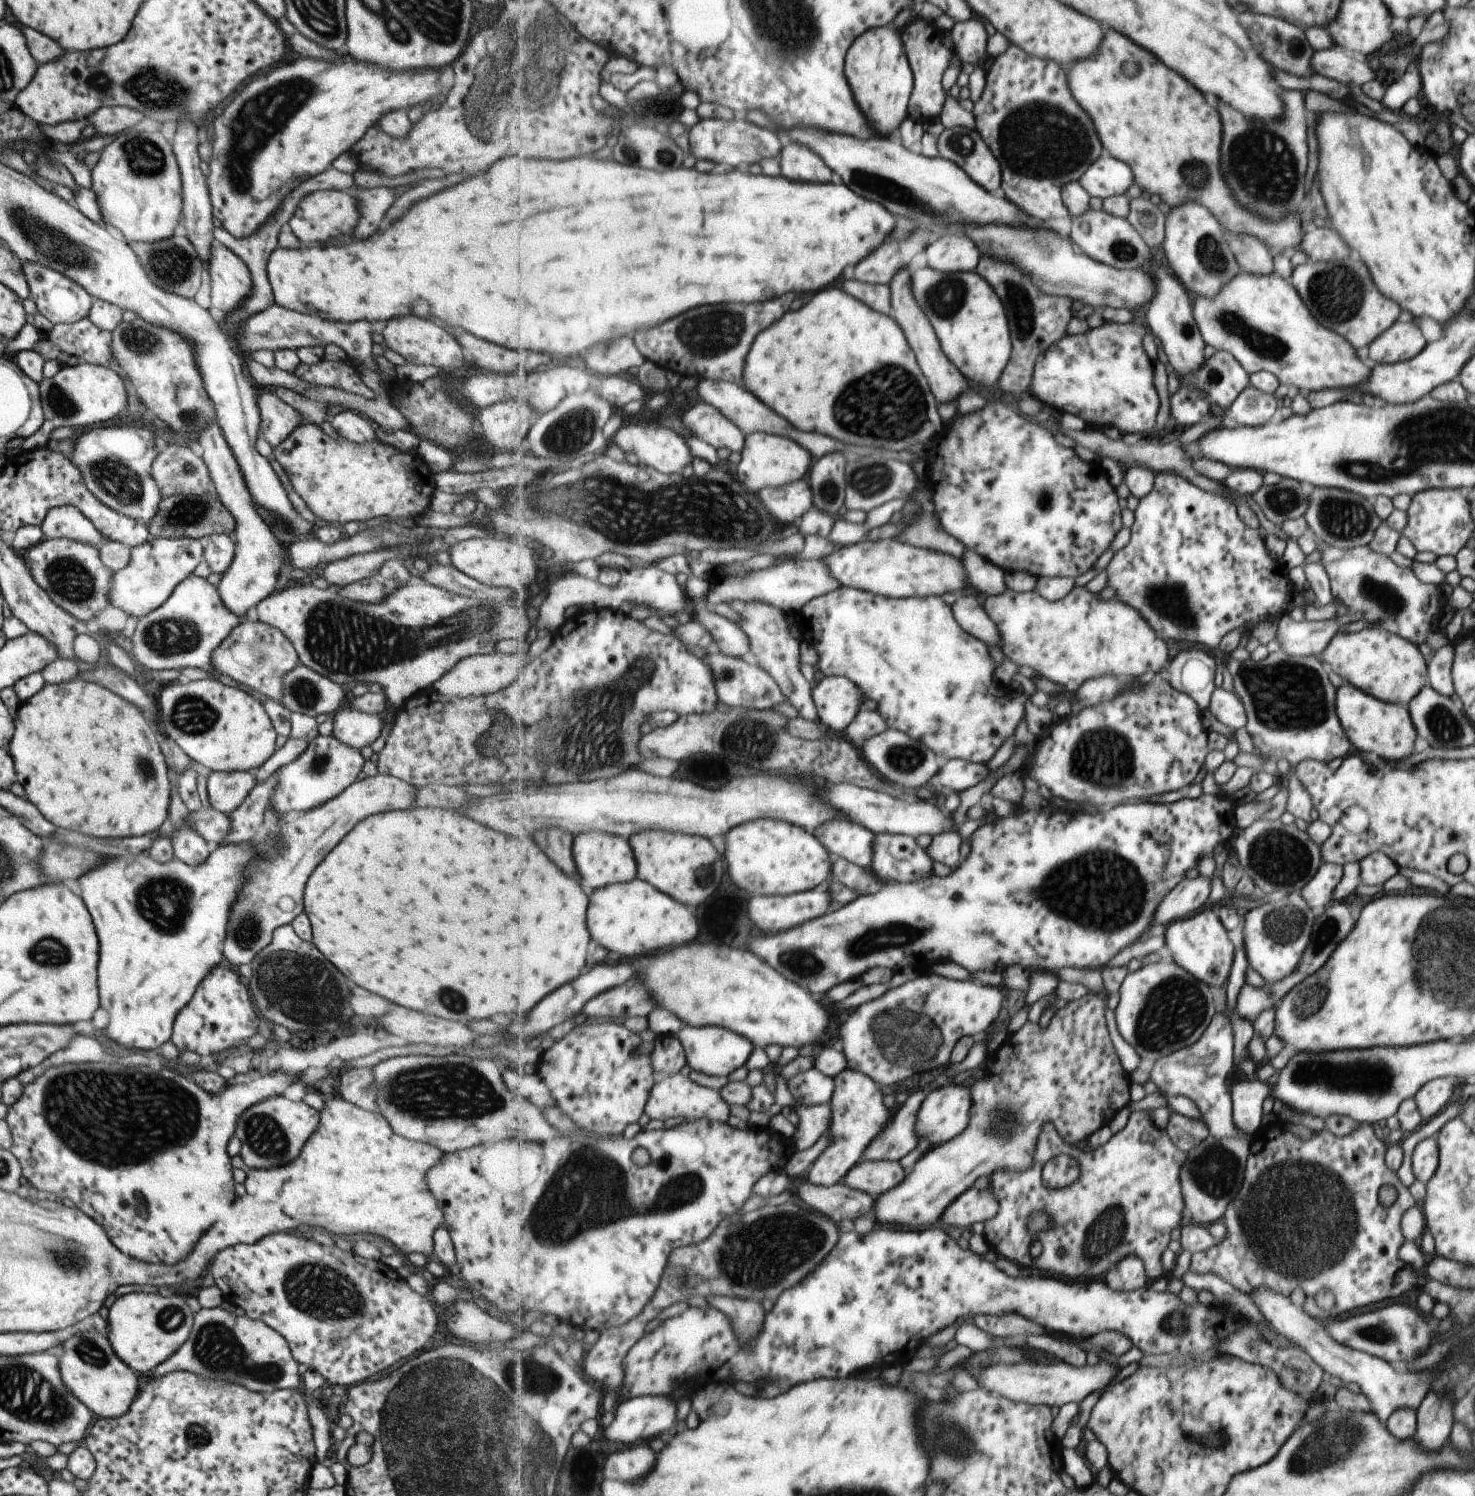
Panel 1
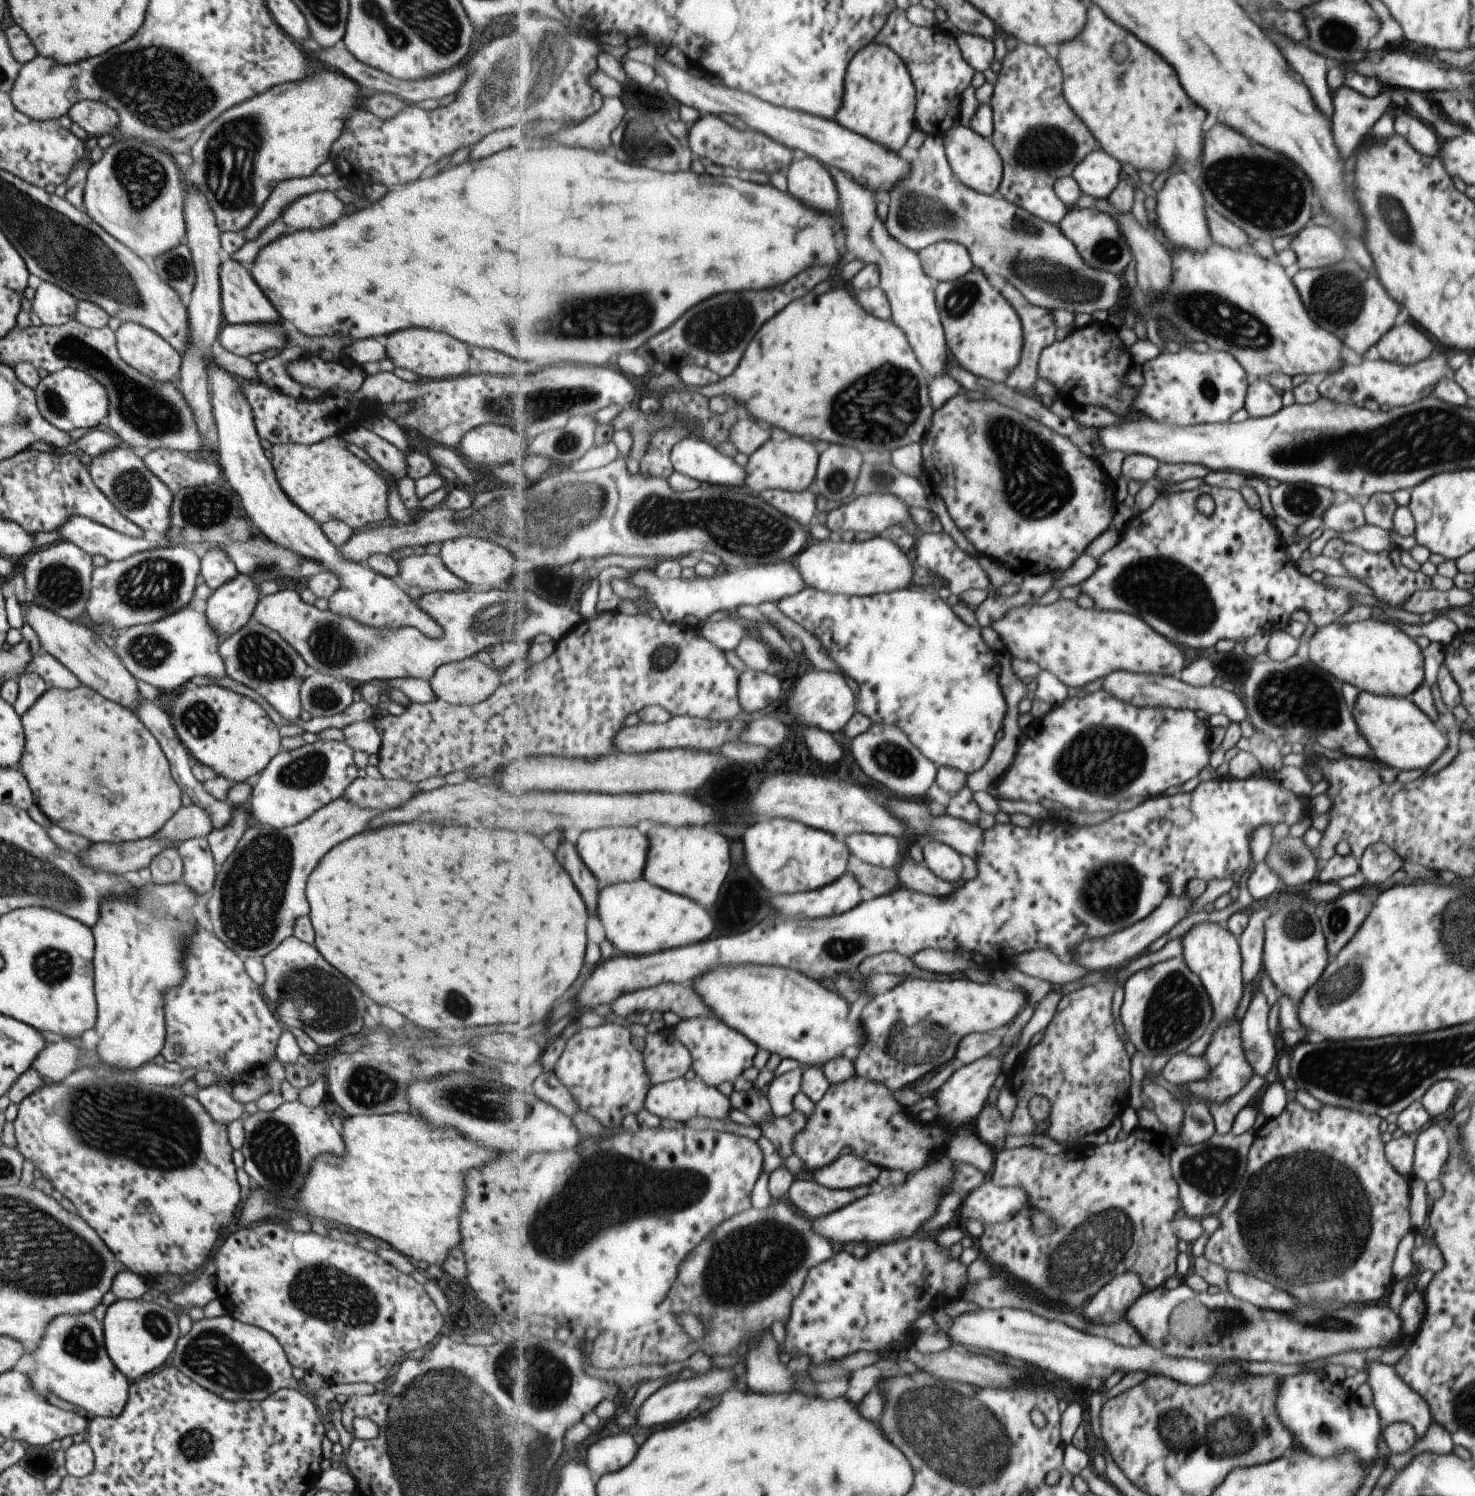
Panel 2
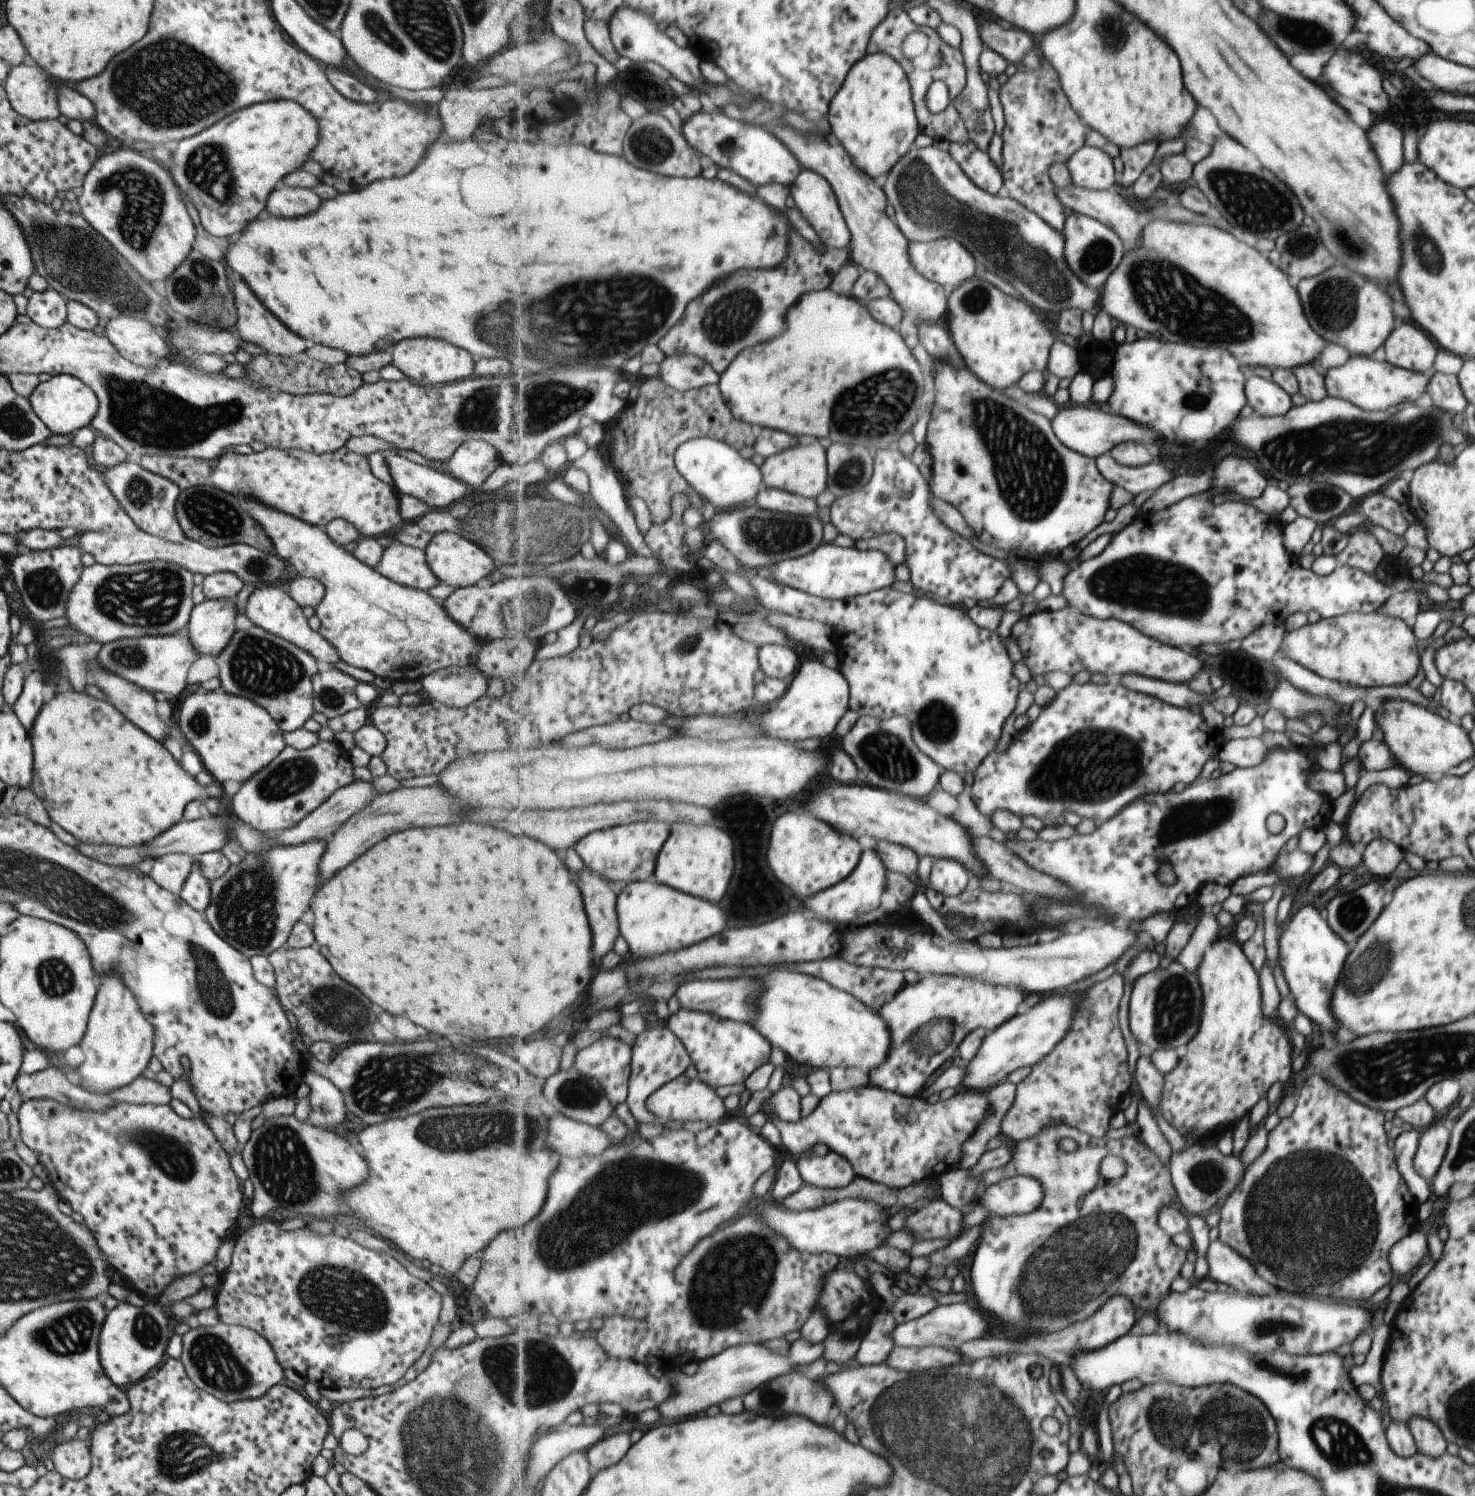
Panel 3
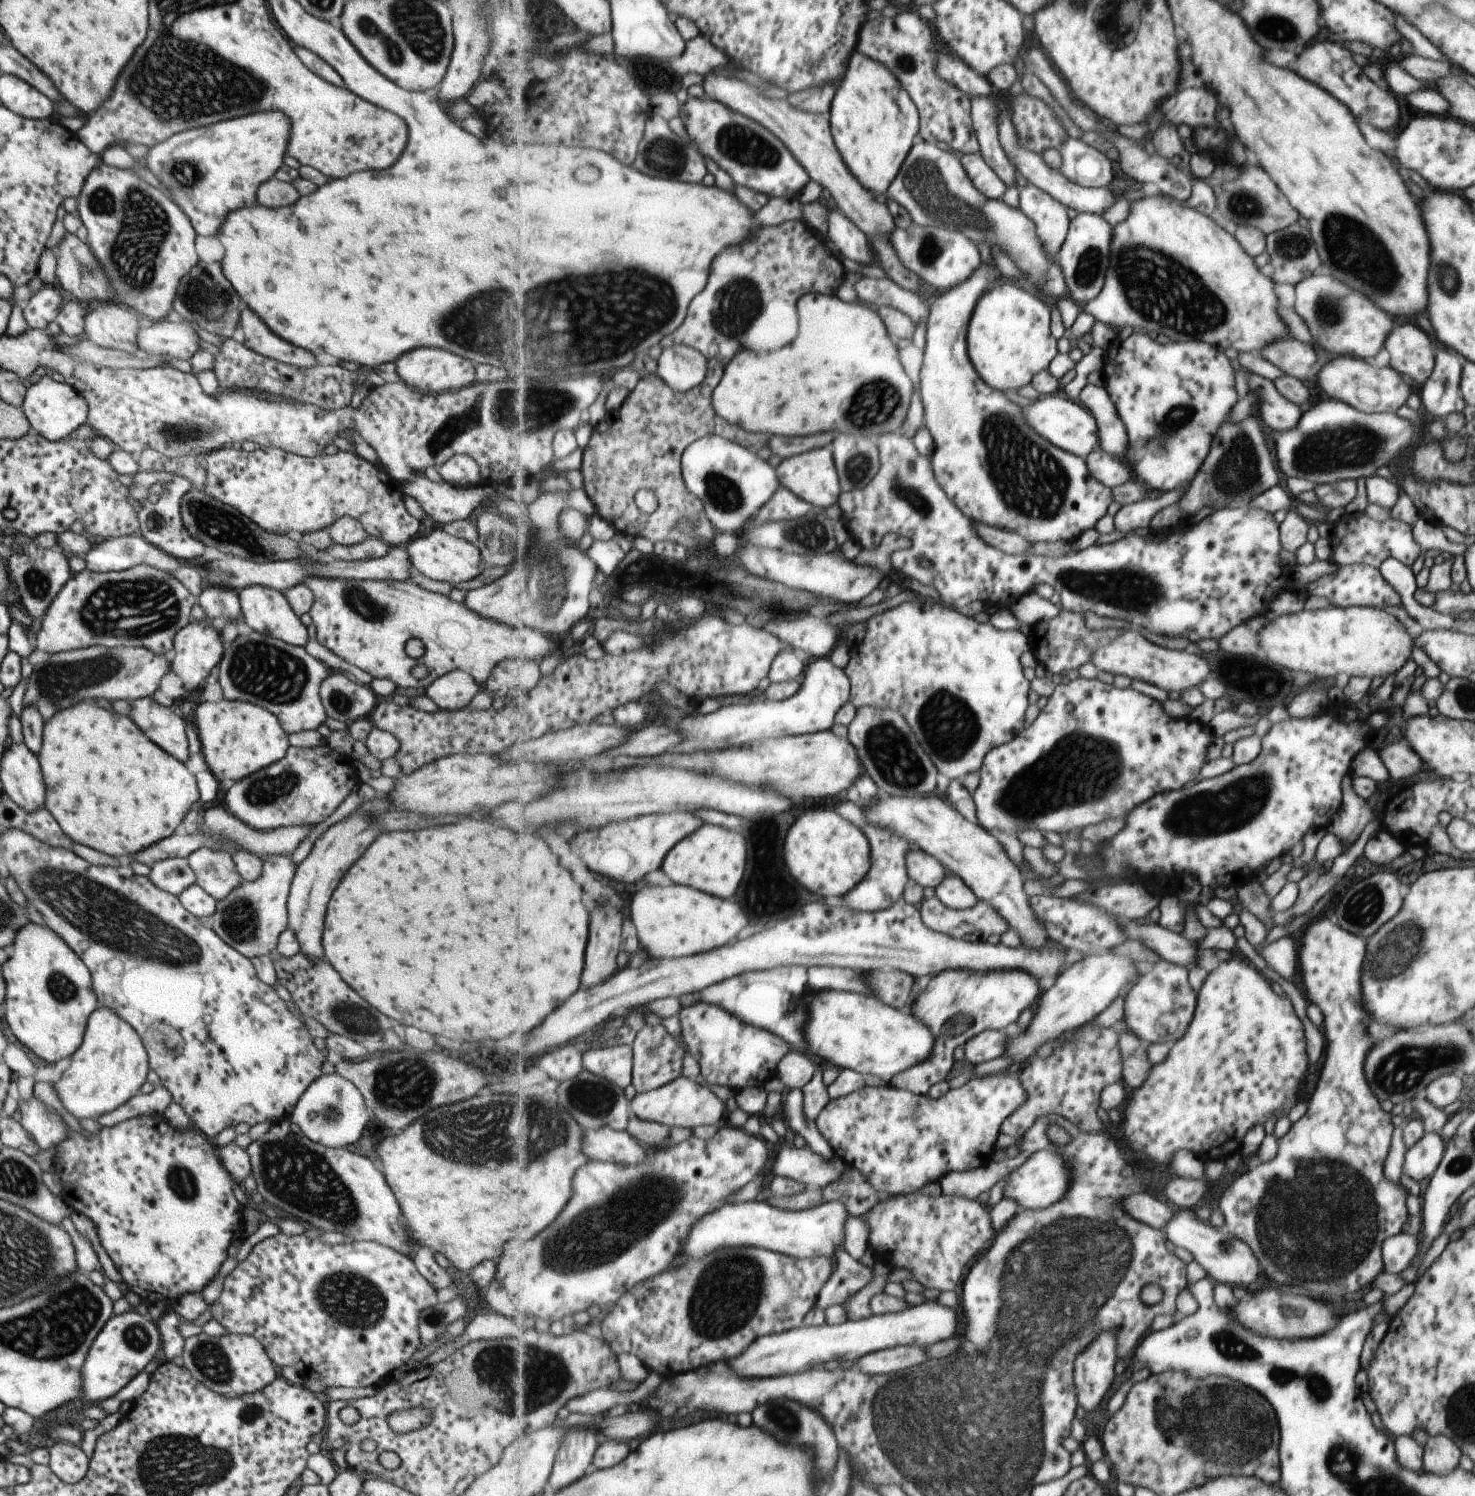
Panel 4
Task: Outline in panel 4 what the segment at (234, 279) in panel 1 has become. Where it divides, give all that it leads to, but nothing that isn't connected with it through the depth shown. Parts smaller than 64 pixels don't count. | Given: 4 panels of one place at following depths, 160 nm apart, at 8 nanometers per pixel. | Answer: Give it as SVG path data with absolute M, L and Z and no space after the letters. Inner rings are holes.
M247 306L240 311L238 318L243 334L243 346L249 350L289 366L312 367L313 355L304 348L293 346L273 334L268 326Z

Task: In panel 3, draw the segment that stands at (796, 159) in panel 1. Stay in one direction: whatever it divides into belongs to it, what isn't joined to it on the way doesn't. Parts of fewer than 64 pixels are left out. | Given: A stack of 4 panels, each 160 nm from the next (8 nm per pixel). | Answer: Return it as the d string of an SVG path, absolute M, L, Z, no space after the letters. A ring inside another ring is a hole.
M803 168L797 181L790 187L790 194L794 199L797 210L809 222L820 242L827 247L836 249L848 248L851 244L851 231L843 216L843 212L841 212L837 195L831 183L822 174Z

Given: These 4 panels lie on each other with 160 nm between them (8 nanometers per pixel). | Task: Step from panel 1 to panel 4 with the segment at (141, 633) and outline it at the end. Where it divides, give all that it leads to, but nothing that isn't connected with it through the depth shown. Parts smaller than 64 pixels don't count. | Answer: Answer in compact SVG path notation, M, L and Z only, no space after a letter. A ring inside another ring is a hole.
M90 646L84 649L61 651L58 653L53 653L50 658L47 658L47 660L45 660L45 662L39 662L38 664L32 666L32 671L28 676L27 690L25 691L22 698L22 704L23 707L26 707L27 705L35 705L38 713L41 715L41 718L45 722L48 718L51 718L53 714L55 714L55 712L57 712L58 710L67 708L68 706L77 704L81 701L94 702L94 698L105 698L105 700L108 700L109 702L114 701L115 699L120 701L134 701L135 699L140 699L141 697L149 697L151 696L151 694L153 694L153 691L155 689L159 688L163 678L167 676L167 673L169 671L170 662L165 658L165 655L163 653L155 654L141 647L115 647L108 649L104 646Z

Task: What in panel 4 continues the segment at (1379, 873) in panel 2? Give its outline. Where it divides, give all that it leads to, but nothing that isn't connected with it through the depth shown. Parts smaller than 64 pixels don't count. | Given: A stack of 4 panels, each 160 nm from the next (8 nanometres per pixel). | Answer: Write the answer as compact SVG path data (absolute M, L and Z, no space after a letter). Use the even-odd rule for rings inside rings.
M1380 827L1376 834L1367 840L1362 854L1373 864L1385 866L1385 864L1391 863L1393 858L1403 854L1405 849L1405 846L1395 840L1394 836Z

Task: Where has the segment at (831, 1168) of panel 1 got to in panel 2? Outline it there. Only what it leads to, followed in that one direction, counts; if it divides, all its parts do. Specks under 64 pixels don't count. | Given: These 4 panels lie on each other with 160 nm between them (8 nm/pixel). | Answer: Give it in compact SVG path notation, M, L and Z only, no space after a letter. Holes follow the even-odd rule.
M859 1075L849 1078L848 1081L834 1084L825 1093L825 1096L817 1101L814 1115L807 1121L805 1128L799 1133L794 1142L794 1152L803 1159L807 1170L810 1172L818 1171L833 1163L839 1154L843 1152L843 1148L851 1148L852 1153L857 1156L867 1158L869 1162L883 1166L883 1168L899 1168L905 1172L913 1172L919 1170L923 1166L927 1166L927 1162L931 1160L931 1156L939 1156L945 1152L945 1142L949 1138L953 1138L955 1132L951 1132L951 1128L943 1126L943 1124L935 1124L935 1126L919 1126L917 1122L913 1122L901 1108L901 1104L895 1100L895 1096L891 1094L891 1090L874 1080L869 1080Z

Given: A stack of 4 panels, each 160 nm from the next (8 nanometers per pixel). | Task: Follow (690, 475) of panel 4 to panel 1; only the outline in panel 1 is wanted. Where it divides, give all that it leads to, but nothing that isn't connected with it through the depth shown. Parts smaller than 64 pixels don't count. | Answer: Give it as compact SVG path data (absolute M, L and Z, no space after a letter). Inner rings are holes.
M637 421L625 424L612 434L610 444L619 447L624 453L634 454L640 463L656 468L665 474L679 473L693 462L693 454L687 442L671 428L657 421Z

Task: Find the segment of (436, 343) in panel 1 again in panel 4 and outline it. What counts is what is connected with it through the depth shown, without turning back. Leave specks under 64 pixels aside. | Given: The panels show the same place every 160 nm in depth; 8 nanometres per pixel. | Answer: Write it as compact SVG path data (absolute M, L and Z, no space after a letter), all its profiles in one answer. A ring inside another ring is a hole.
M419 347L400 354L394 360L394 369L406 385L423 393L452 391L474 382L474 365L470 360L433 347Z

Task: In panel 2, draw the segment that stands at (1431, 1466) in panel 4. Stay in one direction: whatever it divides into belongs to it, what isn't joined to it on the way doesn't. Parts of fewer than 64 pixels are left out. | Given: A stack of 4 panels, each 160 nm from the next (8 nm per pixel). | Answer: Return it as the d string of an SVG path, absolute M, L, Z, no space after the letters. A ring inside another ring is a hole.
M1365 1361L1363 1369L1367 1374L1366 1382L1371 1389L1371 1406L1375 1408L1379 1414L1378 1418L1379 1424L1381 1424L1381 1430L1385 1430L1385 1427L1394 1421L1403 1421L1413 1427L1417 1439L1422 1437L1425 1434L1427 1425L1432 1420L1427 1403L1423 1398L1400 1379L1393 1365L1387 1365L1377 1361Z

